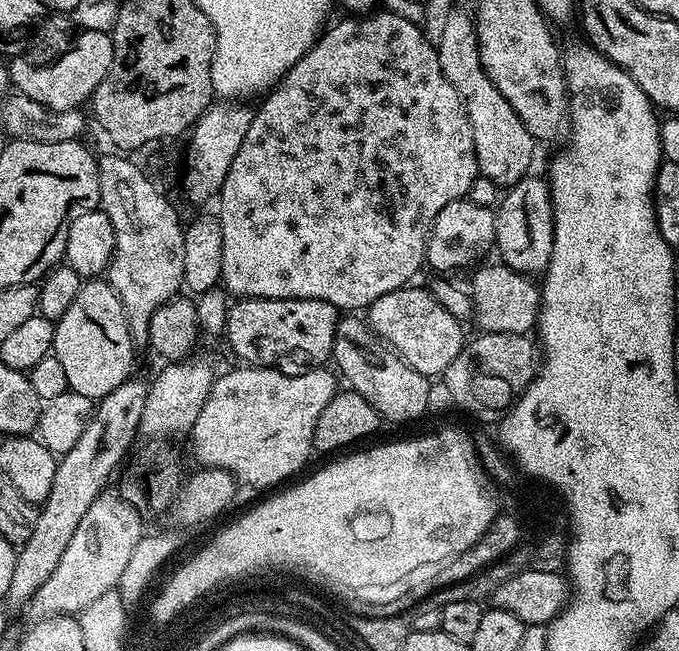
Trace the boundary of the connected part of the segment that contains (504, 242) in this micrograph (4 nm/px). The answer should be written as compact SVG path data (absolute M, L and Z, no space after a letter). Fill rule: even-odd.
M529 174L517 184L511 185L503 193L495 213L494 248L497 253L500 251L499 263L523 276L535 277L545 272L550 262L550 254L554 250L554 214L547 179L540 177L539 180L535 174Z

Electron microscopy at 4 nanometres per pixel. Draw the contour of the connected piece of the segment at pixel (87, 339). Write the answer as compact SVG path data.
M85 279L78 290L78 298L70 302L70 310L66 310L66 314L55 321L55 325L52 352L58 362L62 362L71 391L99 402L106 394L110 394L110 390L122 386L122 382L133 375L134 339L128 329L123 306L107 279Z

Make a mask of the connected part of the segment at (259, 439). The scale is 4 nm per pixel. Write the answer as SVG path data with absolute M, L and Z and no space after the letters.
M236 367L240 368L213 379L206 406L202 406L202 414L198 414L198 422L194 422L190 433L192 452L201 460L199 463L203 467L221 468L235 476L241 485L275 489L291 481L291 476L307 462L308 455L313 455L314 428L318 426L318 418L322 418L322 410L326 410L328 403L337 396L337 377L327 367L315 368L312 372L297 376L288 376L275 368Z

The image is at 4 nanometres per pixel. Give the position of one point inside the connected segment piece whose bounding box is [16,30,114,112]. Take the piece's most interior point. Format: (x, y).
(73, 81)

